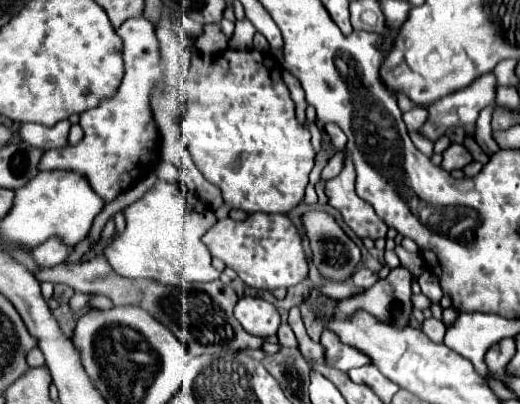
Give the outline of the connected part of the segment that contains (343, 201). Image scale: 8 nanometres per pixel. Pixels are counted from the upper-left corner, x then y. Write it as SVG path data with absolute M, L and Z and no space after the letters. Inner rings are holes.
M349 158L345 160L343 172L337 178L327 180L325 192L329 196L329 204L343 214L345 222L359 238L385 238L387 224L355 192L355 168Z

